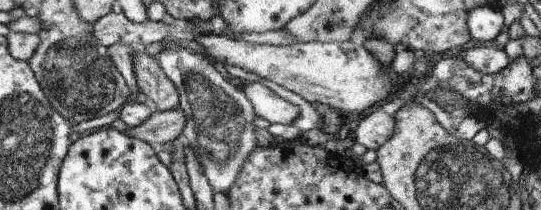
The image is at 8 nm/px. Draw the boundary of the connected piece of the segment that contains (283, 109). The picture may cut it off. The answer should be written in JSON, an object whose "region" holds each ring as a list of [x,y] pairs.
{"region":[[[243,82],[241,90],[253,105],[255,114],[271,123],[293,124],[300,116],[299,106],[284,100],[261,82]]]}

